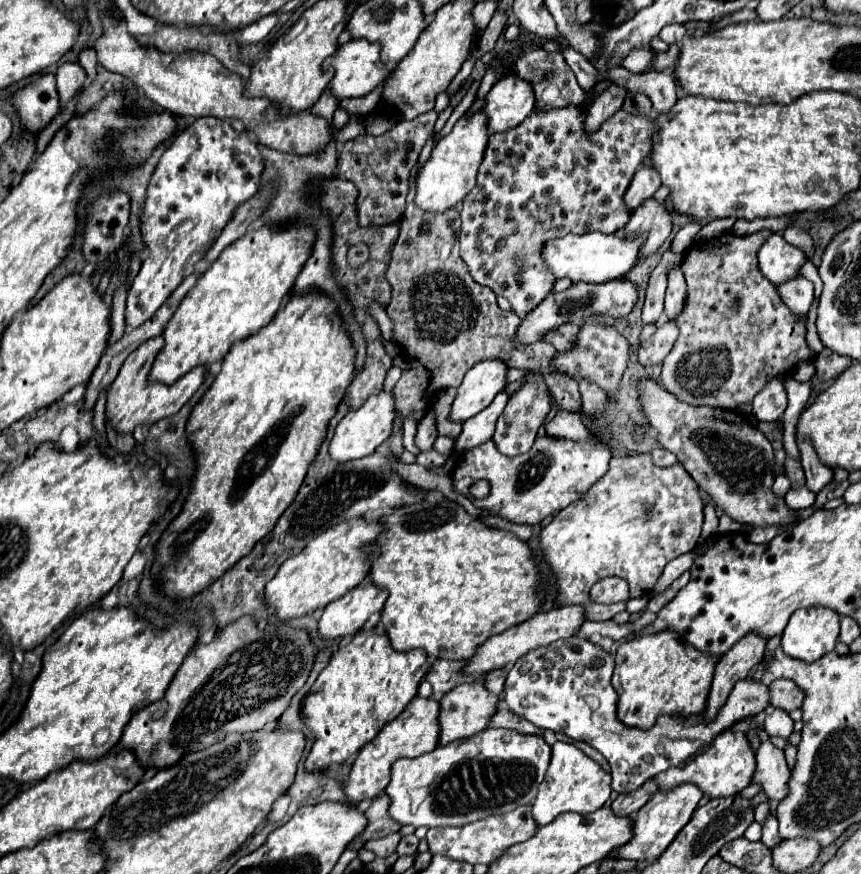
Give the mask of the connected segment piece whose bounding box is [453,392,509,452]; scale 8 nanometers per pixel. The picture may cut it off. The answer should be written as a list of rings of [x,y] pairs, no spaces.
[[[499,392],[485,410],[481,410],[473,418],[465,420],[461,434],[455,438],[453,452],[467,452],[469,448],[475,448],[475,446],[491,440],[491,436],[495,432],[495,422],[499,418],[501,410],[505,408],[507,398],[509,398],[507,392]]]

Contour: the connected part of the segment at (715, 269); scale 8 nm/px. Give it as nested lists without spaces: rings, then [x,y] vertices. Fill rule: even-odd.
[[[759,230],[749,236],[727,232],[705,244],[693,244],[685,252],[685,260],[681,264],[681,272],[687,282],[685,308],[675,320],[679,328],[677,344],[665,358],[661,372],[661,384],[675,394],[677,400],[693,406],[735,410],[741,404],[753,402],[755,394],[761,392],[771,378],[789,374],[799,362],[813,358],[813,350],[805,338],[805,320],[793,316],[789,308],[785,308],[783,300],[777,296],[777,288],[759,270],[757,252],[771,234],[771,230]],[[689,338],[699,338],[699,346],[693,346],[693,354],[689,354]]]

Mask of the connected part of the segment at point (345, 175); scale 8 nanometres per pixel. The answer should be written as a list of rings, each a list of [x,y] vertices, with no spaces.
[[[425,112],[413,120],[403,120],[395,124],[381,136],[359,136],[355,140],[345,142],[339,158],[337,158],[337,178],[349,180],[357,186],[357,220],[361,226],[383,226],[397,222],[405,212],[405,196],[407,196],[407,178],[413,164],[419,158],[421,148],[433,136],[433,124],[437,120],[437,112]]]

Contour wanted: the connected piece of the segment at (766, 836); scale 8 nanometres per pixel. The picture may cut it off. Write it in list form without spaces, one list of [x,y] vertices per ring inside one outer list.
[[[769,814],[767,820],[765,820],[765,824],[763,824],[763,838],[761,838],[761,842],[771,848],[771,846],[775,846],[779,840],[781,840],[781,838],[779,838],[779,834],[777,834],[777,818],[775,818],[773,814]]]

